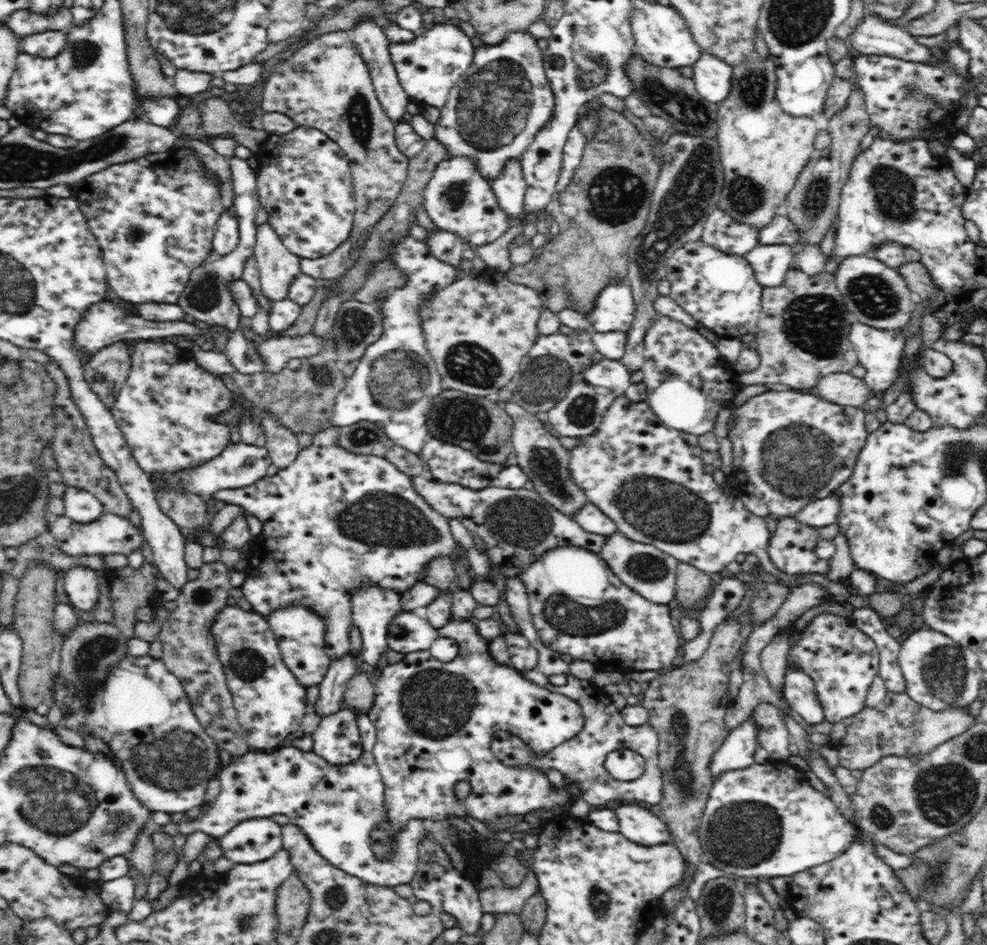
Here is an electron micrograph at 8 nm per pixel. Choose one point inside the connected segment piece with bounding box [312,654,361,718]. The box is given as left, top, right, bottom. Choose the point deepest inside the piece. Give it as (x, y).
(331, 689)

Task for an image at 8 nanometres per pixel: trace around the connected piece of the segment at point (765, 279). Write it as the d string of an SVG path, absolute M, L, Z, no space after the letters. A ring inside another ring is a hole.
M759 245L746 254L747 261L755 272L756 280L764 287L780 286L787 272L792 269L793 246Z

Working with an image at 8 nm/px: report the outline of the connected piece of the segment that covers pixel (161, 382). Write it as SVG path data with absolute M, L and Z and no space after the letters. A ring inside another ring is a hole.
M162 339L141 340L132 348L132 370L124 388L120 390L111 413L119 424L132 456L146 474L175 474L176 471L194 470L218 456L230 443L231 430L218 424L218 414L233 407L232 388L223 378L200 367L188 352Z

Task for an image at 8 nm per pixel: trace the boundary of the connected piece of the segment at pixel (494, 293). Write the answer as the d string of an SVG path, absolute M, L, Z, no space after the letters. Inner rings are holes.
M492 271L486 276L468 276L436 291L422 308L422 327L427 349L435 361L437 371L443 376L444 390L456 390L483 397L496 397L502 386L511 386L522 370L522 358L538 340L538 322L542 315L540 296L530 287L508 281L505 274Z

